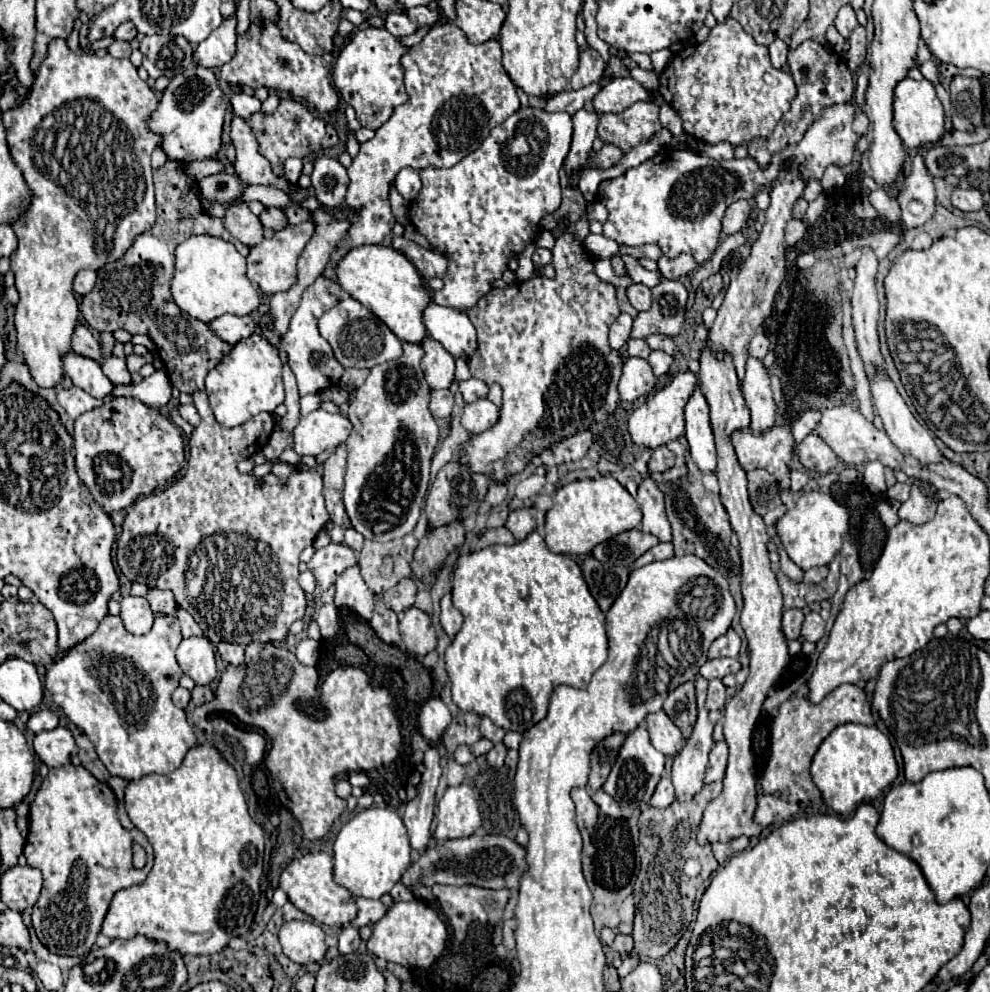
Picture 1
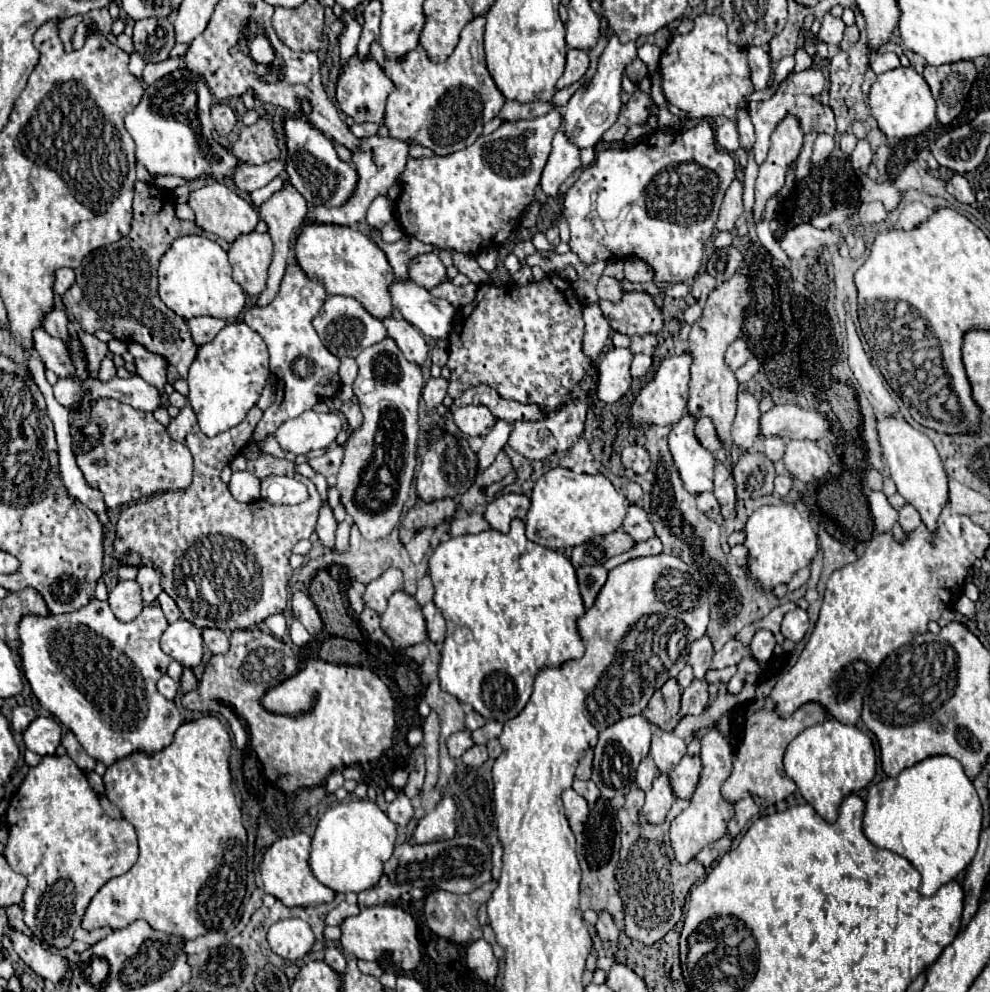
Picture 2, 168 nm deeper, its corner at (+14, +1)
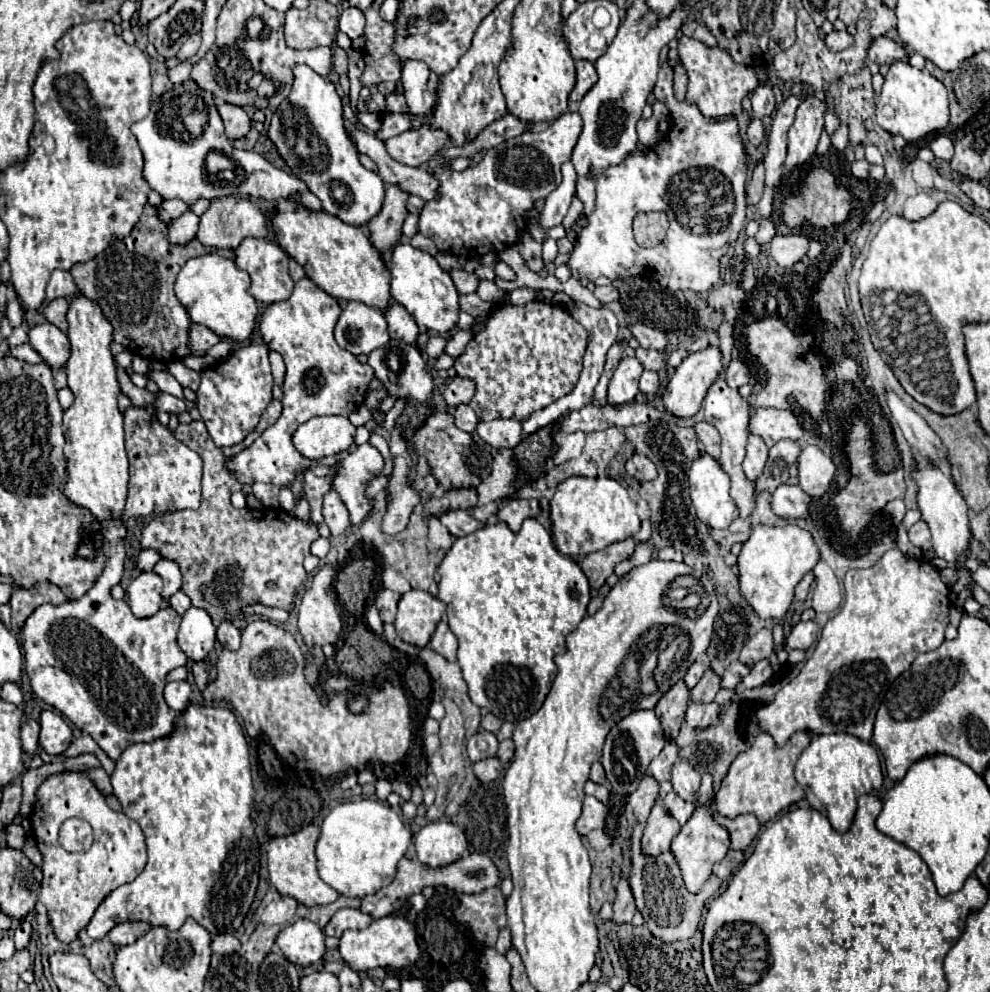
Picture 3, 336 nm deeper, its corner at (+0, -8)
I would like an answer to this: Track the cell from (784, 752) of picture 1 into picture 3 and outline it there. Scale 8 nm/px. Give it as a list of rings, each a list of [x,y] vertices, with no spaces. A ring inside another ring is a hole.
[[[761,732],[755,738],[755,742],[733,760],[727,776],[723,778],[721,788],[715,794],[717,812],[725,818],[753,814],[753,816],[757,816],[757,820],[761,824],[765,824],[765,822],[773,820],[781,810],[785,810],[791,804],[805,798],[805,790],[797,784],[797,780],[793,776],[793,768],[795,768],[799,754],[807,748],[809,742],[811,742],[809,732],[795,732],[787,740],[787,744],[779,748],[769,734]]]

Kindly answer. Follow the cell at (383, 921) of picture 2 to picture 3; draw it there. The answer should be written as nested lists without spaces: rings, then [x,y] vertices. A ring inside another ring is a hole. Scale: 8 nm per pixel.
[[[394,914],[373,920],[365,930],[345,930],[339,938],[339,954],[345,960],[345,964],[351,966],[355,972],[367,972],[377,966],[405,968],[417,962],[421,956],[413,924]]]

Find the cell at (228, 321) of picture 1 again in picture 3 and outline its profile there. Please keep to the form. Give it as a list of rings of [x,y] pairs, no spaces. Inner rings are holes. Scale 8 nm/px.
[[[191,324],[191,330],[189,330],[189,346],[191,346],[191,354],[193,356],[203,356],[207,354],[207,350],[217,344],[221,338],[211,332],[209,328],[201,326],[201,324]]]

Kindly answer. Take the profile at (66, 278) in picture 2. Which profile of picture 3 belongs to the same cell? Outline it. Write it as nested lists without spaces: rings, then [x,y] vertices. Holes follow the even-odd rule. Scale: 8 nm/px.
[[[55,270],[49,278],[49,284],[47,284],[47,302],[63,296],[63,298],[71,298],[73,294],[77,292],[77,286],[71,278],[71,274],[67,270]]]

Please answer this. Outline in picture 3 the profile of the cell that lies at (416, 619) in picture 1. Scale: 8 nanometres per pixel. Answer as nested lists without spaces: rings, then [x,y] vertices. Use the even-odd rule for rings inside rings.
[[[409,590],[399,600],[395,630],[407,644],[425,648],[445,612],[445,602],[425,590]]]

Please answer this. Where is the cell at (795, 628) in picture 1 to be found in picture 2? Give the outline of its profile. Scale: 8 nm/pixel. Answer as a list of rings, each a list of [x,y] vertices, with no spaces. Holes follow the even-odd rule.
[[[761,629],[755,633],[751,645],[749,645],[749,651],[753,653],[753,657],[765,665],[771,657],[773,657],[773,647],[775,647],[775,635],[767,629]]]

